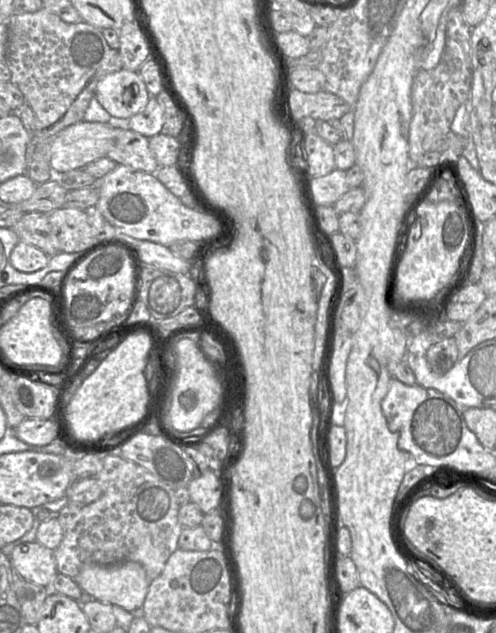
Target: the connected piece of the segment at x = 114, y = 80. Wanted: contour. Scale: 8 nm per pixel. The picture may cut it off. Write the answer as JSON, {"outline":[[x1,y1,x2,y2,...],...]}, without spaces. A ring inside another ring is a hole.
{"outline":[[126,69,103,77,95,96,112,117,126,120,143,110,151,98,139,73]]}

